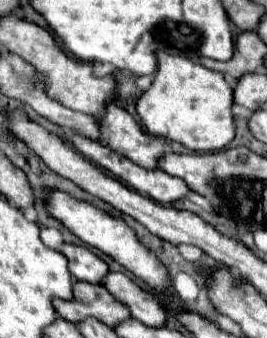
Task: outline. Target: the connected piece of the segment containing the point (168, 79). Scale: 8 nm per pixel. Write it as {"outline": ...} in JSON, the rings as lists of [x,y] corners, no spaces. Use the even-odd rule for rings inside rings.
{"outline":[[[163,50],[157,52],[157,58],[159,68],[155,72],[153,86],[137,102],[137,112],[147,132],[181,142],[197,152],[223,150],[235,138],[231,114],[233,88],[227,84],[225,76],[195,64],[185,56],[171,56]]]}

